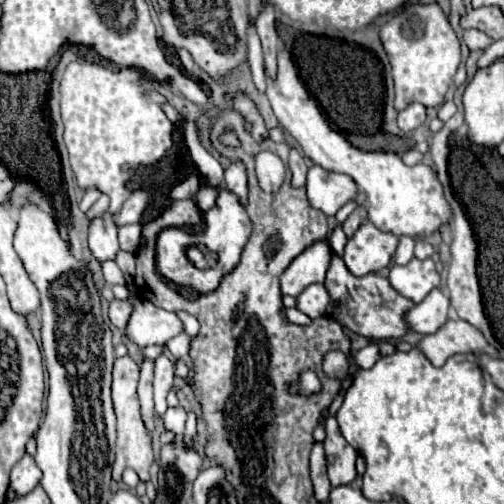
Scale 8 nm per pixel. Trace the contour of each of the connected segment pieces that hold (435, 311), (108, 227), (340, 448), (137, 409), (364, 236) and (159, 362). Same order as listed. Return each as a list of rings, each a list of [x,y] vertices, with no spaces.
[[[433,290],[421,304],[407,312],[407,322],[415,332],[433,334],[447,322],[449,306],[449,296],[443,290]]]
[[[109,212],[91,220],[91,224],[89,224],[89,248],[99,262],[115,258],[115,254],[119,250],[117,224]]]
[[[327,418],[325,424],[325,456],[327,456],[327,474],[331,480],[331,486],[349,486],[357,480],[355,470],[355,458],[357,450],[347,444],[347,440],[341,436],[337,422],[333,418]]]
[[[123,356],[115,360],[113,366],[113,406],[116,415],[116,458],[113,464],[113,480],[121,482],[121,474],[125,468],[133,468],[141,480],[151,480],[149,468],[155,462],[153,452],[153,440],[145,428],[143,416],[141,416],[141,404],[137,396],[137,384],[139,384],[139,366],[131,356]]]
[[[365,222],[345,246],[343,262],[353,276],[375,274],[389,266],[395,250],[397,236],[381,232],[373,222]]]
[[[163,354],[155,360],[155,380],[153,380],[153,392],[155,392],[155,412],[165,414],[167,410],[167,392],[173,388],[173,362]]]

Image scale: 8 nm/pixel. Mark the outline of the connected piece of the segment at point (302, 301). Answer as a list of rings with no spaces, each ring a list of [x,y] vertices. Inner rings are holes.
[[[311,284],[297,296],[297,308],[305,312],[309,318],[319,318],[325,314],[327,306],[331,302],[331,296],[325,288],[325,284]]]

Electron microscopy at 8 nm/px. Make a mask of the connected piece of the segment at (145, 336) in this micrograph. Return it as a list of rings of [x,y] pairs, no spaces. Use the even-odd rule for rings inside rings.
[[[137,300],[137,308],[129,320],[129,328],[125,330],[127,338],[139,344],[141,348],[149,344],[165,344],[173,336],[183,332],[183,322],[179,320],[177,312],[157,308],[149,302]]]

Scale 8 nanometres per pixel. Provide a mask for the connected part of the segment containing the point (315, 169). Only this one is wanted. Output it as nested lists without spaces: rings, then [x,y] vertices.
[[[313,164],[307,172],[307,198],[313,208],[335,216],[343,204],[357,196],[357,184],[349,174],[329,172]]]

